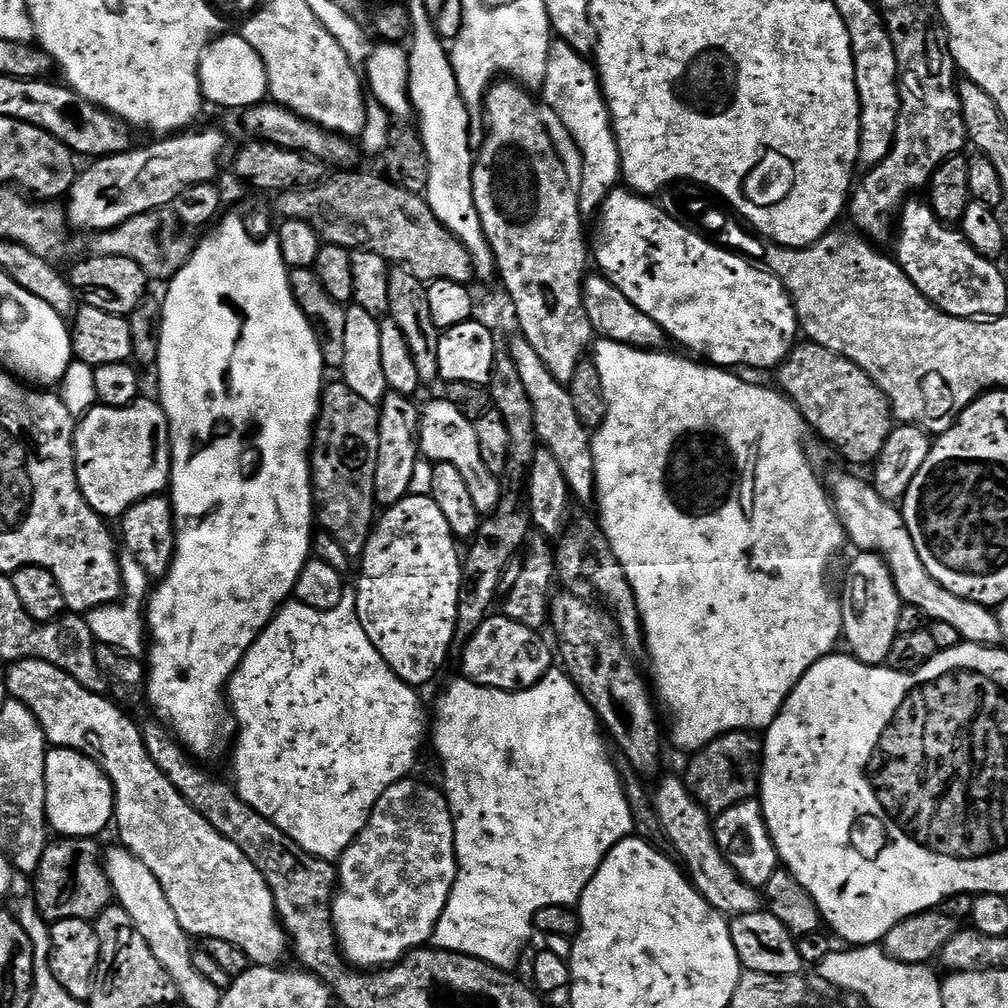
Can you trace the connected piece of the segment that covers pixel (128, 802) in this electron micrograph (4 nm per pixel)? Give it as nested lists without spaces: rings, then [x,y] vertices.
[[[17,660],[9,663],[7,668],[9,697],[22,701],[38,718],[49,745],[69,748],[89,756],[108,775],[116,797],[114,828],[120,831],[119,843],[129,848],[139,860],[146,862],[150,874],[158,878],[158,886],[162,886],[166,902],[170,902],[174,915],[178,917],[178,926],[182,926],[182,930],[192,938],[222,938],[222,942],[234,942],[234,946],[238,946],[253,965],[262,968],[283,965],[284,951],[289,951],[290,941],[276,914],[274,894],[266,878],[258,866],[254,866],[254,862],[250,862],[250,858],[246,858],[246,854],[238,850],[230,838],[218,834],[218,830],[214,830],[214,826],[210,826],[210,822],[206,822],[206,818],[202,818],[202,814],[190,806],[188,799],[175,788],[170,778],[162,774],[146,750],[141,725],[136,725],[128,717],[131,715],[115,699],[86,690],[86,686],[50,662]]]

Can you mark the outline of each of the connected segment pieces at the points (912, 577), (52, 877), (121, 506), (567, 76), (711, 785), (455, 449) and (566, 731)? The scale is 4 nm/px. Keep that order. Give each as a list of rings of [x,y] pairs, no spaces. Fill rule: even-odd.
[[[856,476],[838,477],[832,488],[830,484],[830,495],[849,543],[853,543],[859,551],[871,551],[883,556],[891,570],[895,590],[904,604],[919,608],[929,621],[937,620],[954,626],[961,641],[989,646],[1001,643],[1000,619],[993,609],[970,602],[966,598],[958,598],[958,594],[950,594],[946,586],[938,586],[938,582],[930,578],[926,566],[922,565],[918,552],[914,549],[910,532],[906,530],[903,511],[895,503],[883,500],[867,479],[859,480]]]
[[[56,838],[49,843],[48,849],[42,854],[42,862],[36,867],[34,873],[36,908],[48,919],[48,922],[55,922],[62,918],[95,921],[113,903],[112,887],[102,859],[102,848],[99,848],[96,843],[97,841],[92,838]]]
[[[137,398],[132,404],[121,408],[95,406],[76,425],[76,473],[78,484],[86,502],[100,515],[123,517],[138,502],[151,496],[167,493],[172,479],[172,439],[164,407],[155,399]]]
[[[559,38],[553,39],[550,54],[546,58],[546,78],[542,89],[547,111],[560,119],[562,127],[568,131],[570,139],[580,151],[580,180],[578,176],[578,206],[580,215],[592,218],[604,205],[604,200],[617,187],[621,179],[620,155],[616,145],[616,136],[612,132],[612,116],[608,112],[608,103],[600,91],[600,78],[593,61],[578,54],[574,46]]]
[[[727,732],[721,736],[715,736],[702,751],[691,757],[688,769],[682,772],[684,784],[690,790],[690,794],[703,806],[709,814],[719,814],[730,810],[743,800],[753,799],[760,791],[760,765],[764,762],[764,745],[761,737],[755,732]]]
[[[447,398],[432,400],[428,405],[423,405],[420,414],[420,433],[418,439],[419,451],[423,459],[432,464],[449,464],[454,466],[462,478],[466,478],[466,486],[470,488],[471,497],[475,508],[481,515],[489,515],[495,512],[501,502],[504,486],[501,486],[499,475],[482,462],[482,450],[478,450],[478,434],[473,421],[458,410],[458,406],[451,404]]]
[[[556,666],[534,686],[517,692],[484,688],[472,680],[463,678],[450,681],[445,686],[444,693],[436,700],[436,725],[433,728],[431,725],[430,740],[436,743],[436,752],[444,763],[442,791],[452,811],[456,835],[456,881],[448,895],[446,910],[442,910],[442,918],[438,918],[436,923],[430,941],[431,947],[441,948],[447,952],[470,954],[474,958],[482,958],[482,962],[490,962],[490,966],[498,966],[505,970],[515,969],[515,964],[519,962],[520,955],[524,952],[524,943],[534,936],[534,921],[538,910],[546,910],[546,906],[579,905],[590,878],[594,878],[606,854],[610,854],[610,850],[618,846],[618,842],[627,840],[633,835],[632,815],[624,793],[624,783],[616,772],[613,757],[611,755],[608,757],[609,745],[606,743],[605,733],[602,731],[600,721],[596,719],[595,712],[580,695],[580,689],[567,671]]]

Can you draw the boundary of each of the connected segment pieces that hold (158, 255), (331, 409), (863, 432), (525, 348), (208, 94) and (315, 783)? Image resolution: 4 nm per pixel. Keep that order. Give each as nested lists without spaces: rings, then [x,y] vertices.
[[[155,208],[152,212],[138,214],[116,228],[95,233],[88,244],[88,252],[94,256],[106,258],[130,258],[130,262],[138,262],[142,270],[153,281],[167,282],[186,266],[192,256],[194,240],[188,236],[180,236],[182,225],[176,213],[168,208]]]
[[[329,383],[320,397],[320,415],[312,433],[312,498],[314,516],[319,527],[333,536],[334,541],[351,558],[363,557],[366,542],[370,538],[374,521],[378,516],[375,498],[375,467],[378,463],[380,409],[375,404],[360,398],[346,383]]]
[[[800,342],[782,361],[778,375],[780,375],[779,391],[795,404],[800,415],[804,417],[805,425],[811,431],[813,428],[830,447],[837,448],[852,464],[867,464],[868,466],[878,459],[880,451],[893,430],[894,417],[886,394],[882,394],[882,390],[868,377],[866,370],[834,354],[834,350],[826,350],[826,346]]]
[[[513,336],[513,340],[506,345],[506,351],[514,366],[518,366],[518,374],[522,378],[522,386],[526,386],[526,394],[530,394],[530,406],[534,406],[536,439],[561,464],[569,493],[577,501],[580,499],[582,503],[591,505],[596,495],[596,475],[589,429],[578,418],[567,387],[557,382],[554,374],[546,370],[542,358],[538,358],[538,350],[534,350],[534,346],[530,346],[530,342],[523,336]]]
[[[220,34],[213,39],[204,52],[200,63],[200,88],[209,105],[217,104],[220,108],[255,108],[265,103],[268,96],[268,79],[266,66],[258,58],[258,50],[250,46],[239,34],[224,36]]]
[[[352,590],[341,591],[340,601],[336,603],[335,608],[330,610],[314,610],[310,606],[299,602],[288,602],[281,607],[276,613],[273,620],[260,629],[260,637],[250,646],[250,650],[242,658],[242,662],[234,670],[234,674],[228,679],[228,687],[226,695],[230,705],[230,716],[234,721],[236,719],[236,749],[232,752],[232,772],[236,775],[234,779],[234,787],[236,793],[245,804],[249,804],[254,810],[258,810],[258,814],[262,814],[262,818],[266,818],[278,830],[282,830],[282,834],[286,834],[295,844],[297,844],[303,852],[309,852],[319,858],[319,860],[339,861],[342,853],[354,842],[354,838],[358,838],[358,834],[362,834],[362,830],[366,826],[366,822],[370,818],[370,814],[374,810],[374,806],[378,802],[378,798],[382,798],[382,794],[386,794],[386,790],[390,786],[394,786],[394,782],[399,780],[407,780],[413,775],[412,767],[416,764],[416,759],[420,756],[420,743],[426,740],[426,724],[424,728],[424,708],[420,705],[420,696],[415,687],[406,683],[402,678],[398,678],[398,674],[394,674],[394,670],[390,670],[390,666],[386,666],[386,662],[382,658],[382,654],[378,654],[378,650],[374,650],[374,642],[370,642],[370,638],[366,638],[366,630],[362,630],[362,622],[358,622],[358,614],[356,613],[356,593]]]

